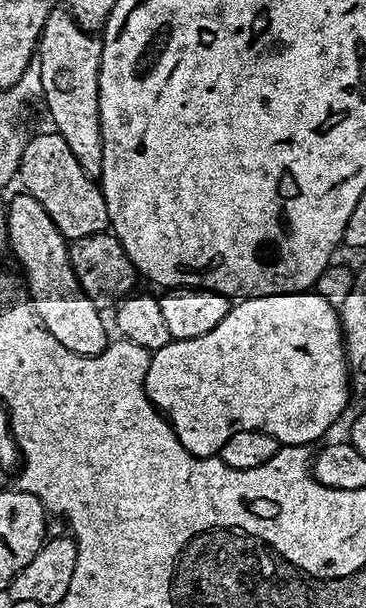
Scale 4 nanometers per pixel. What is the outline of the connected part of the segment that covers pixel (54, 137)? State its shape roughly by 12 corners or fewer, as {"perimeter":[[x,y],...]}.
{"perimeter":[[57,132],[22,149],[20,182],[67,240],[109,227],[101,185]]}

